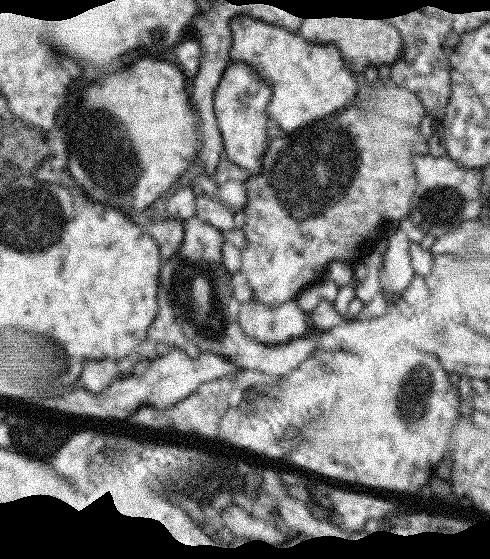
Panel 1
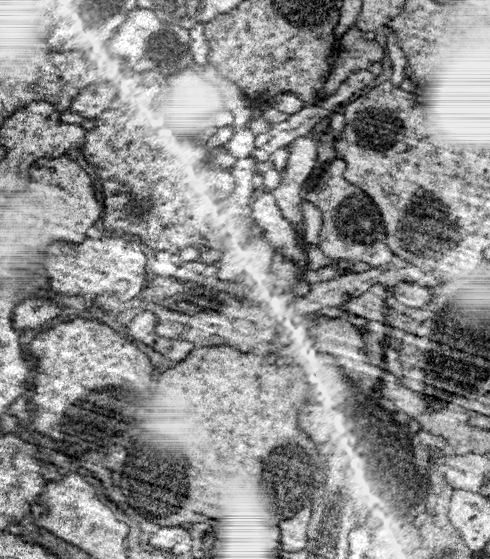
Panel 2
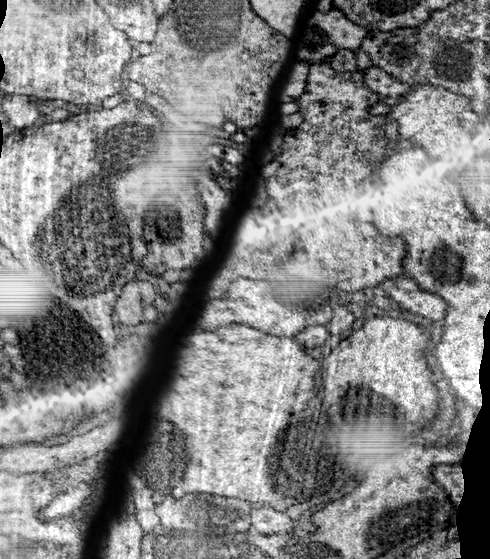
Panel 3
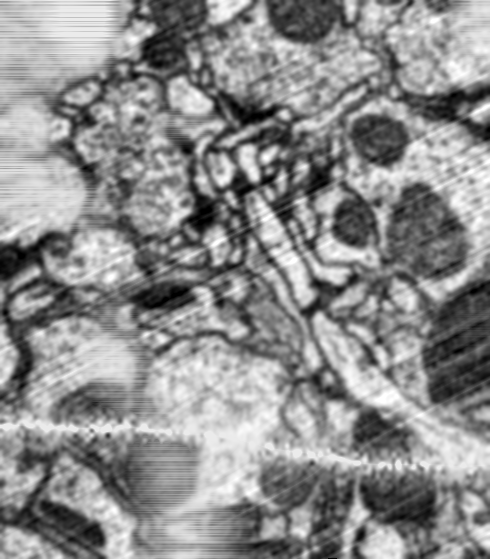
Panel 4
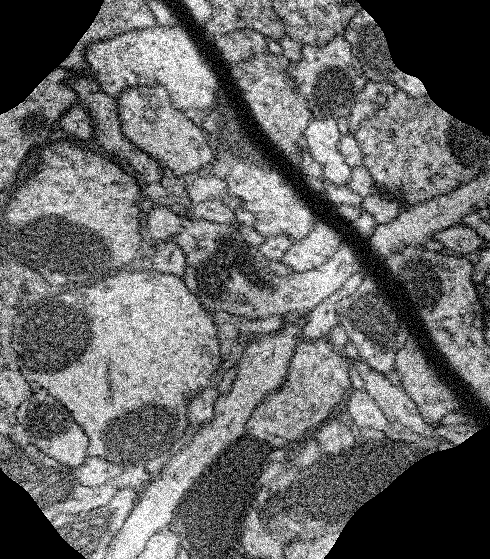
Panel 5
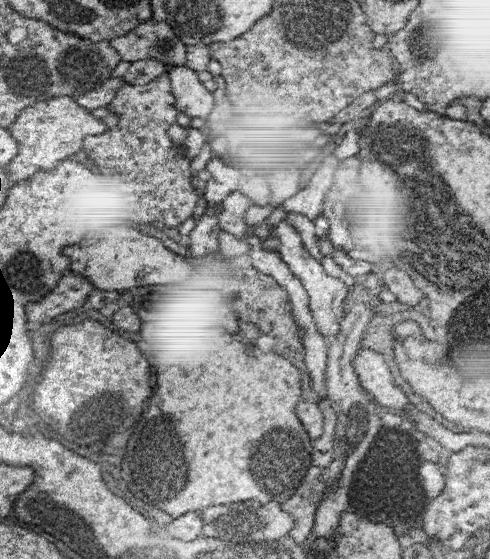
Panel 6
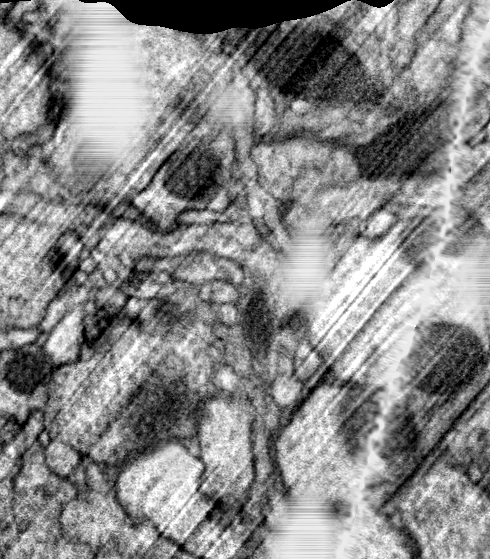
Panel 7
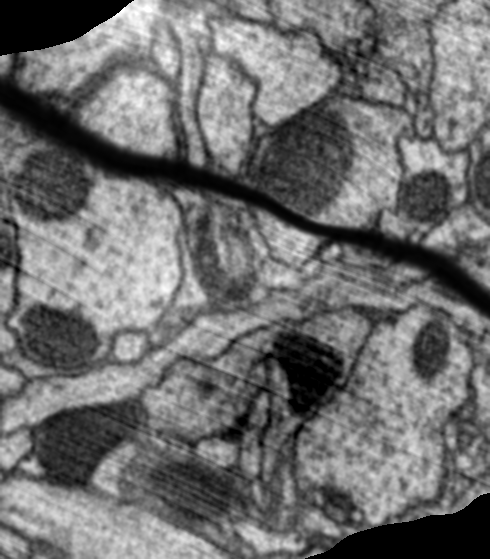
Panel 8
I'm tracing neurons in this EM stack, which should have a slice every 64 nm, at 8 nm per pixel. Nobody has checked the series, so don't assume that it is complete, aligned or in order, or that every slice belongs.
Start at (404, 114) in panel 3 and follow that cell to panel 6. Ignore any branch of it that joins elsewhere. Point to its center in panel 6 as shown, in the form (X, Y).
(47, 132)

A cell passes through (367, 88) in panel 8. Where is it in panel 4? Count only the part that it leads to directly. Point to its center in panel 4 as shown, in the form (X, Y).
(82, 95)

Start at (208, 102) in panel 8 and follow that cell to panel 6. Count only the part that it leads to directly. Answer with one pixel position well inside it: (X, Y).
(118, 258)

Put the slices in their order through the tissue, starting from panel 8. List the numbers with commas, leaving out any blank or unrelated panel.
8, 1, 5, 7, 2, 4, 3, 6

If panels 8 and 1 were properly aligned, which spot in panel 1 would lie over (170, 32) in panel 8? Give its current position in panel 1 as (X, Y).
(192, 27)

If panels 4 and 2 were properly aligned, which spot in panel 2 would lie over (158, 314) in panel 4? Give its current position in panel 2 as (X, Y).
(171, 322)

